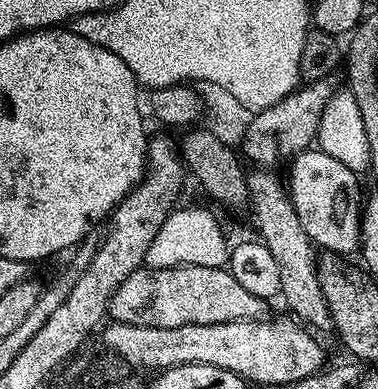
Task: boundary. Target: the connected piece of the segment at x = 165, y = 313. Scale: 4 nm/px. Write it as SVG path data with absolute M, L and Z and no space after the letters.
M181 266L173 268L141 267L123 281L109 301L108 314L127 325L171 327L215 325L240 319L260 320L266 313L266 300L243 289L236 275L225 267Z

